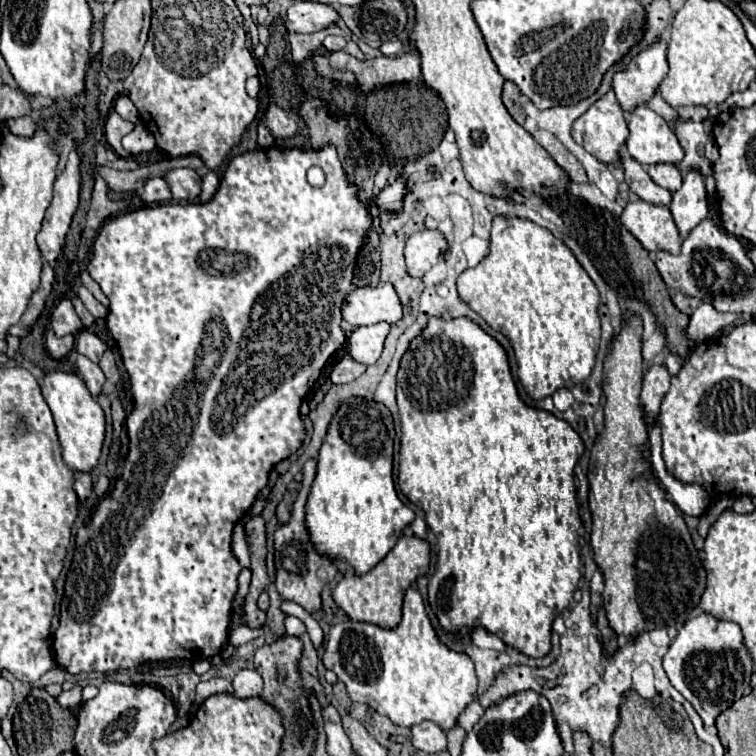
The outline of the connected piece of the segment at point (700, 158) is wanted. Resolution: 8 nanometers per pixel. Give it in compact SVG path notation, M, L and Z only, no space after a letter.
M682 120L676 124L676 136L680 140L680 146L684 148L686 156L678 164L680 172L688 170L700 170L700 174L706 178L712 174L712 162L704 160L704 144L712 138L712 124L710 122L694 122L694 120Z

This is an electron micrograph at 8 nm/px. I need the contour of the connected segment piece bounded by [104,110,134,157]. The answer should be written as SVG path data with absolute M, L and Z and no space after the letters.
M114 110L108 114L108 118L106 118L106 126L104 126L106 130L106 136L108 136L108 144L112 148L114 148L114 151L121 157L128 157L131 154L124 150L122 147L122 136L124 134L128 134L134 126L128 122L128 120L122 120Z

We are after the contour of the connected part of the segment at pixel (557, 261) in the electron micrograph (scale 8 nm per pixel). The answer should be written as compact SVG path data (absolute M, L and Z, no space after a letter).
M498 214L492 220L490 250L486 258L458 276L458 292L492 328L510 338L518 360L520 382L530 396L544 398L566 384L572 388L590 376L600 344L600 294L572 250L548 228L524 218Z

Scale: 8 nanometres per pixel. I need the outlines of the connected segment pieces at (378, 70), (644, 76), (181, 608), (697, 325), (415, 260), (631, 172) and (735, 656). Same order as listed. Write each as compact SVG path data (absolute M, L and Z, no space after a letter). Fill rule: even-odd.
M342 51L330 53L330 64L335 70L354 72L356 84L362 92L370 92L376 86L388 86L392 82L420 82L420 56L418 52L406 52L402 56L378 56L372 60L358 60Z
M660 38L648 50L632 58L628 72L614 76L612 90L620 108L632 112L636 106L646 104L656 94L656 88L666 78L666 72L666 42Z
M326 146L322 150L302 152L298 148L278 150L266 148L256 152L246 152L236 156L220 182L216 196L206 204L158 204L158 206L140 206L122 216L108 220L100 234L94 240L92 258L88 262L90 276L100 284L102 292L108 296L108 330L112 338L118 342L122 362L130 376L130 386L134 394L134 410L126 420L128 436L130 436L130 452L128 464L116 480L114 490L100 500L94 518L88 526L82 526L76 534L76 550L72 560L72 570L66 578L66 592L62 598L60 610L60 628L54 632L52 648L56 652L56 662L66 666L68 672L92 672L92 670L116 670L116 668L136 668L148 660L206 660L222 652L228 642L228 626L232 614L232 600L238 590L238 574L242 566L232 554L230 540L234 524L250 510L258 492L266 486L268 472L274 464L294 454L304 438L304 422L300 418L300 404L306 396L308 388L320 376L326 360L344 346L346 336L340 328L342 320L342 304L352 290L352 272L356 264L358 250L362 248L370 220L370 206L364 206L356 198L358 188L346 178L346 172L338 160L334 146ZM312 166L320 166L326 174L326 182L320 188L314 188L306 180L306 172ZM198 356L220 356L216 366L210 370L202 366L204 378L196 370ZM186 394L198 394L198 410L194 406L186 406ZM188 416L192 416L194 428L188 430Z
M700 304L690 316L690 322L686 326L686 336L690 342L698 342L698 340L714 336L718 330L738 320L740 320L738 314L724 314L714 310L710 304Z
M420 230L406 240L404 258L408 274L422 278L434 264L444 260L446 238L438 230Z
M622 158L622 168L626 174L626 184L642 200L656 204L656 206L668 206L672 202L672 192L656 186L652 178L648 176L648 172L634 158Z
M700 614L678 630L670 650L664 656L664 670L672 686L694 706L704 726L710 728L714 726L716 716L730 708L732 702L742 698L748 690L746 682L750 682L752 676L752 660L742 642L742 630L736 622Z

